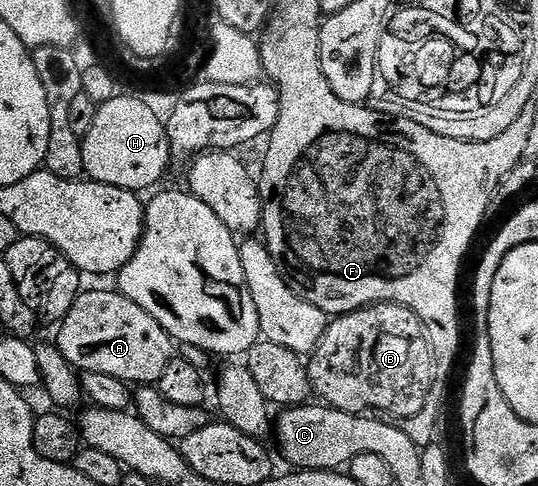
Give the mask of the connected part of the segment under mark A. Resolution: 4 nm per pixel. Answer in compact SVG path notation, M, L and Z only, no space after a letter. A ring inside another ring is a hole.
M117 290L90 291L82 294L68 309L57 328L56 345L60 353L79 373L108 373L131 385L154 385L168 369L170 360L175 358L175 340L170 334L140 305Z

